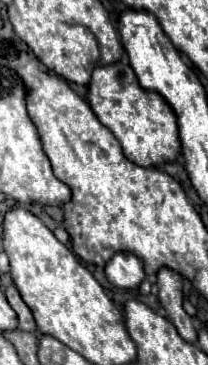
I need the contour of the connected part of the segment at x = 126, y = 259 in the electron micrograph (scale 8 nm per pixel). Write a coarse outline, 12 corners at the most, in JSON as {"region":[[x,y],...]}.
{"region":[[118,252],[104,268],[106,278],[124,290],[146,278],[142,260]]}

